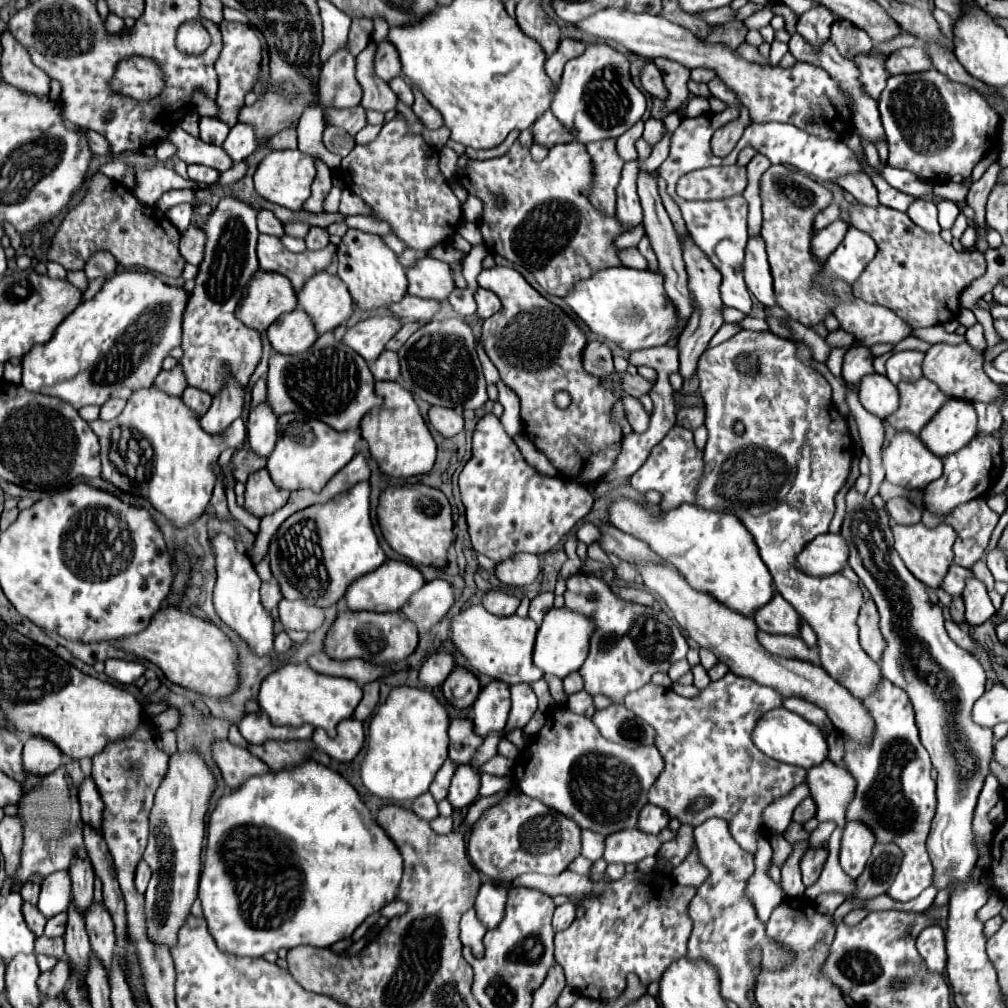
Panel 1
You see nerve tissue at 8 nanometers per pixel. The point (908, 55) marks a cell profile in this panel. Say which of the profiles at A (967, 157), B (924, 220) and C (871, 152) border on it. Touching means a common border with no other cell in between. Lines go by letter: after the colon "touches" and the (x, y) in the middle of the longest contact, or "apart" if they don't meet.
A: touches (910, 72)
B: apart
C: apart

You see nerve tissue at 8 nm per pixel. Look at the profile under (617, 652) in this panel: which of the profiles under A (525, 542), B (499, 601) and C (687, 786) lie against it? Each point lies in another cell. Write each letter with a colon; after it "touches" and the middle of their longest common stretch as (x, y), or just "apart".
A: apart
B: apart
C: touches (635, 691)

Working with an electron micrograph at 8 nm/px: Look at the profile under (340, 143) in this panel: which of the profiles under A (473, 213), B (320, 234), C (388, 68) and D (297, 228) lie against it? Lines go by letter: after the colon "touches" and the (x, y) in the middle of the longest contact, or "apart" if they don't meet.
A: apart
B: apart
C: apart
D: apart

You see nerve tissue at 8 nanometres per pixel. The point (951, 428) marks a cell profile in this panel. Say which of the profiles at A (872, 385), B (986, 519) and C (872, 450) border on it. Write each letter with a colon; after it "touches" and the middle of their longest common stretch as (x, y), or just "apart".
A: apart
B: apart
C: apart

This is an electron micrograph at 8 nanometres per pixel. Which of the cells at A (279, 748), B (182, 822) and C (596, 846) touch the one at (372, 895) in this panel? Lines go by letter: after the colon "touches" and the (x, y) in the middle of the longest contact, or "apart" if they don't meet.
A: touches (289, 765)
B: touches (205, 828)
C: apart

